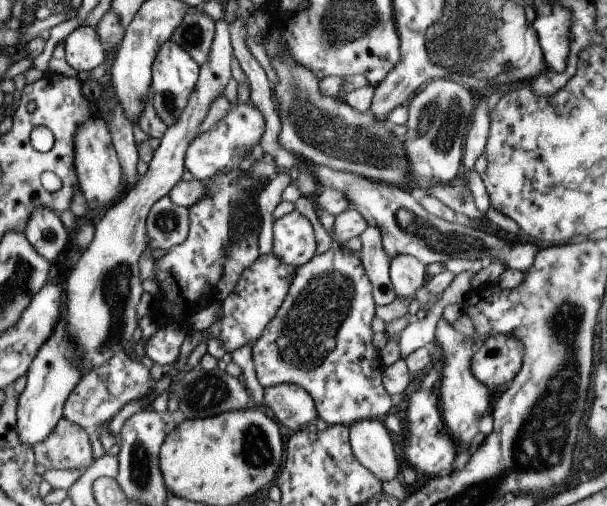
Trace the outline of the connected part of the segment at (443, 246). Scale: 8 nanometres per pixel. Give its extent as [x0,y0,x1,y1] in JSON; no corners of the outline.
[311,166,539,272]

